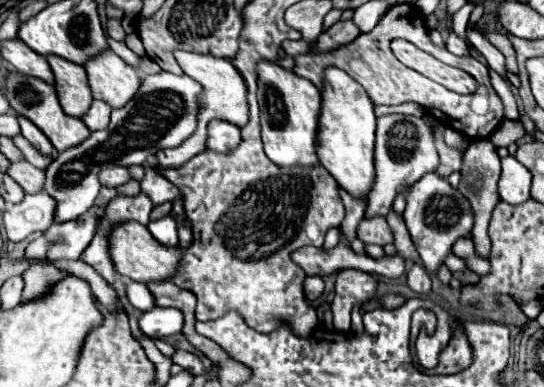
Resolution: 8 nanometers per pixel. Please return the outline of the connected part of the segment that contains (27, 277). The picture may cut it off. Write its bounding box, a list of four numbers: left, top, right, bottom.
[22,262,60,300]

